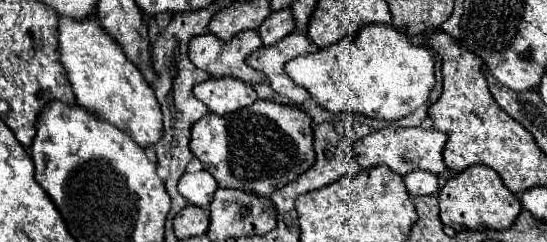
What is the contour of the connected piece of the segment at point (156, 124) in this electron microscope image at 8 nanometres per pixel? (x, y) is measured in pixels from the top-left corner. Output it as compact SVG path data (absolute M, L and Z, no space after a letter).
M59 16L59 60L73 86L77 102L105 118L109 124L127 132L139 146L155 144L163 134L161 110L155 94L137 66L127 60L115 38L111 38L97 22L95 16L83 20Z

